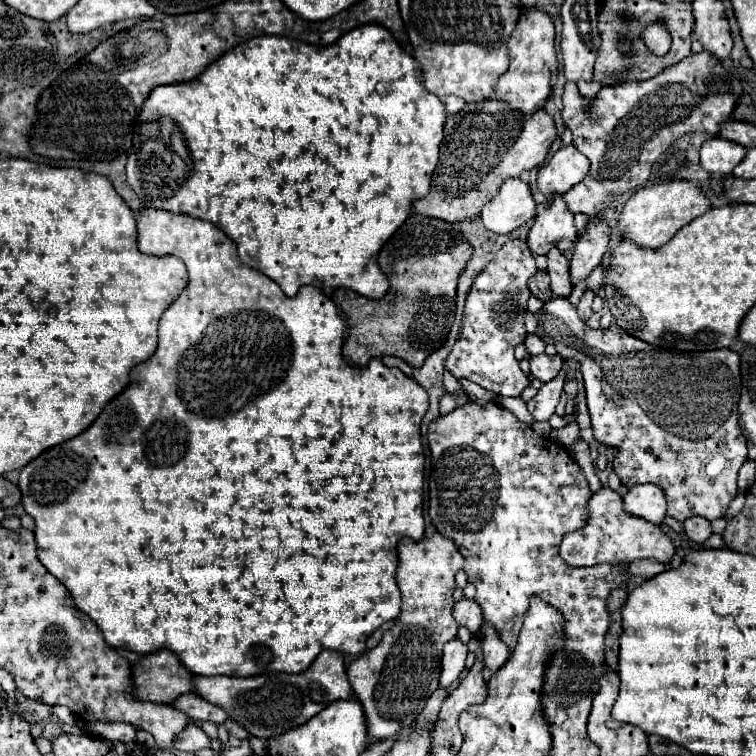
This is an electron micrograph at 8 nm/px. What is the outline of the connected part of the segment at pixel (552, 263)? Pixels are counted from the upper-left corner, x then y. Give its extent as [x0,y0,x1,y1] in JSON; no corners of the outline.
[548,249,572,297]

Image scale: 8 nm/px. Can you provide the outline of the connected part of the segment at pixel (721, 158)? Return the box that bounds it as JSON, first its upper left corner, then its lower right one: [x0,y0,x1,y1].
[700,137,746,175]

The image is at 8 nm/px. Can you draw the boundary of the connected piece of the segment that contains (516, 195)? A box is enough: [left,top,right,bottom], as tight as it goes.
[482,179,536,233]

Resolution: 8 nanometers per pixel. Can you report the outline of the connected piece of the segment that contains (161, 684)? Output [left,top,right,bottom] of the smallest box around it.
[132,651,192,705]

